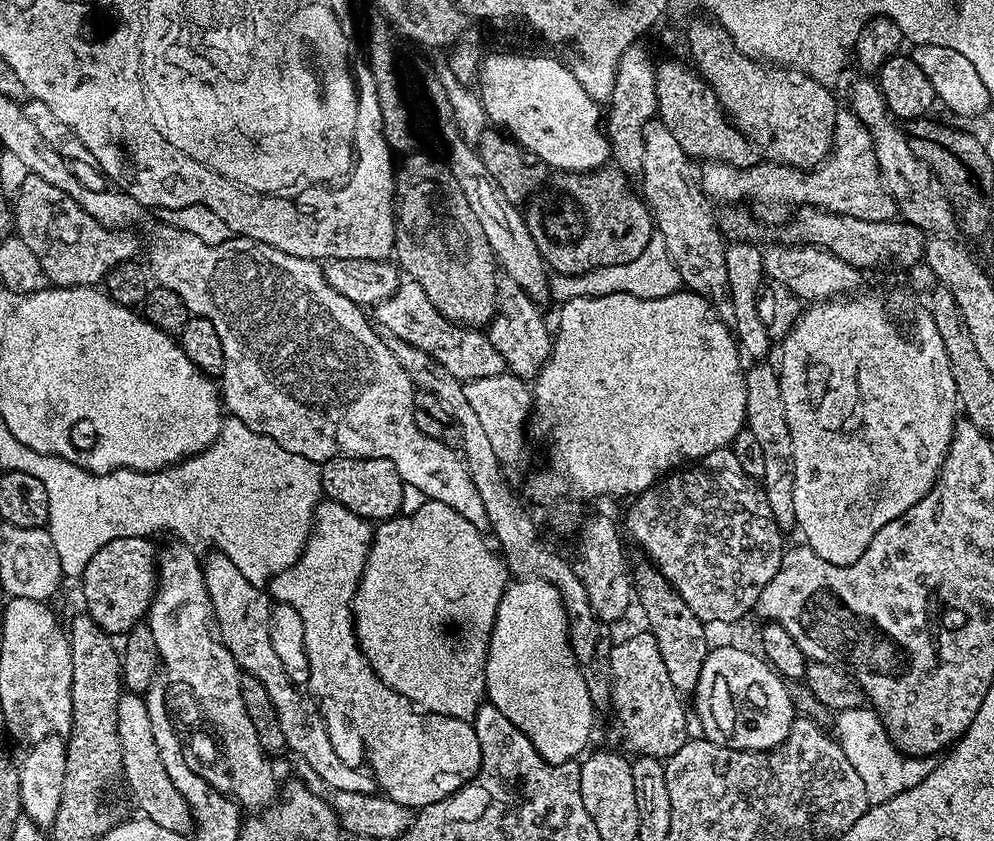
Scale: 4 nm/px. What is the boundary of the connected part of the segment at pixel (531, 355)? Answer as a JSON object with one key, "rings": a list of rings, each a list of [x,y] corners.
{"rings":[[[505,279],[498,288],[498,307],[496,315],[492,317],[491,324],[487,325],[486,335],[488,341],[502,354],[504,367],[514,376],[521,378],[535,377],[540,367],[548,361],[552,353],[553,333],[550,324],[544,321],[540,313],[541,305],[529,298],[526,293],[514,283]]]}

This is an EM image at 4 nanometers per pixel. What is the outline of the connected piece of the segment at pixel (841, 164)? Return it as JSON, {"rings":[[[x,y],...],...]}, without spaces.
{"rings":[[[851,110],[837,111],[836,130],[833,133],[832,137],[832,151],[829,152],[828,155],[825,156],[824,159],[821,160],[820,163],[817,164],[816,167],[811,170],[801,170],[799,168],[792,168],[789,164],[773,164],[771,162],[761,162],[755,164],[754,166],[750,166],[749,168],[735,168],[734,166],[730,166],[729,164],[713,164],[711,162],[708,162],[705,163],[701,168],[704,169],[702,169],[701,172],[699,169],[698,184],[706,196],[708,194],[710,196],[713,196],[713,198],[716,200],[726,200],[728,201],[726,202],[728,204],[744,202],[740,200],[749,200],[750,203],[758,206],[762,210],[770,210],[768,216],[772,220],[776,219],[777,217],[785,217],[785,219],[787,219],[789,217],[790,212],[787,212],[787,210],[784,208],[792,208],[791,210],[796,210],[799,209],[801,206],[823,208],[829,212],[843,212],[845,216],[853,216],[854,218],[862,218],[863,220],[880,220],[880,211],[882,211],[884,208],[891,209],[894,204],[892,197],[889,196],[888,193],[884,190],[884,186],[876,166],[876,154],[872,151],[872,134],[868,131],[868,127],[864,125],[864,123],[861,122],[860,119],[857,118],[857,116],[853,114],[853,112],[851,112]]]}

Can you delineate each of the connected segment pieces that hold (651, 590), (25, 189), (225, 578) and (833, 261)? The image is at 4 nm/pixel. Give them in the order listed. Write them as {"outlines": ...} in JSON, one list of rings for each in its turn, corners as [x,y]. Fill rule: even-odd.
{"outlines":[[[[643,562],[631,569],[634,596],[638,608],[644,611],[648,619],[647,631],[652,633],[654,642],[658,642],[658,654],[662,654],[662,662],[666,662],[666,674],[670,674],[670,682],[674,682],[677,692],[681,694],[695,693],[698,686],[698,674],[702,674],[702,662],[710,651],[708,632],[704,621],[699,620],[686,606],[682,594],[672,588],[672,581],[661,572],[655,564]]],[[[29,173],[12,200],[13,229],[42,266],[47,281],[60,288],[93,287],[122,261],[135,259],[138,242],[127,229],[112,229],[95,222],[65,191]]],[[[213,551],[209,560],[203,561],[204,582],[212,603],[214,627],[220,641],[234,654],[234,662],[238,662],[241,673],[258,678],[262,686],[266,686],[266,694],[270,694],[270,702],[274,702],[274,710],[278,714],[278,726],[282,726],[284,743],[287,751],[304,759],[304,764],[324,784],[332,787],[333,793],[353,792],[354,794],[373,795],[378,785],[367,771],[359,772],[352,764],[347,764],[340,757],[332,736],[328,733],[329,721],[320,713],[317,701],[311,695],[299,692],[292,685],[288,672],[284,669],[284,660],[276,653],[276,644],[272,641],[272,632],[268,629],[268,619],[272,616],[273,605],[269,597],[264,596],[259,587],[251,584],[236,569],[234,562],[221,552]]],[[[785,245],[763,249],[764,273],[771,281],[783,283],[801,300],[826,302],[851,295],[858,290],[856,288],[862,282],[863,273],[850,266],[844,259],[840,259],[832,252],[816,245]]]]}

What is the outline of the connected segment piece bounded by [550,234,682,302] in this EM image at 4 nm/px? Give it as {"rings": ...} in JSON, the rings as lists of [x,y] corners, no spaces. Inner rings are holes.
{"rings":[[[653,235],[650,246],[634,258],[634,262],[615,264],[614,266],[602,266],[595,268],[593,272],[583,272],[577,276],[553,275],[550,280],[550,296],[556,302],[582,298],[583,296],[605,296],[606,294],[618,294],[626,292],[640,298],[666,298],[670,294],[681,291],[682,281],[676,264],[668,256],[668,250],[664,245],[664,237]]]}

